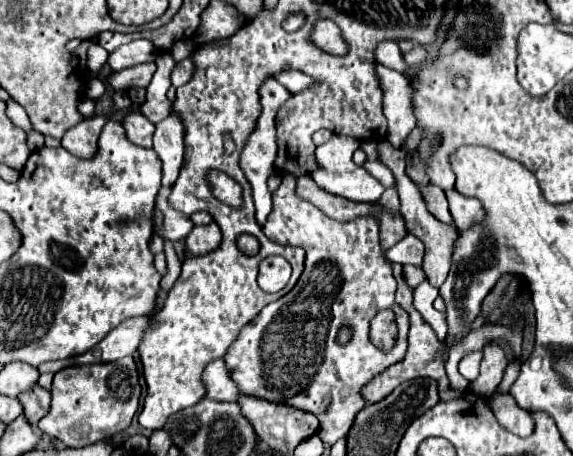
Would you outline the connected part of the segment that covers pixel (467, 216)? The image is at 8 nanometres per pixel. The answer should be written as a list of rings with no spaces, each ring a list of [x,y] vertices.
[[[454,188],[446,190],[446,198],[450,202],[450,214],[452,214],[458,230],[468,230],[470,226],[486,220],[486,210],[484,210],[482,202],[478,202],[476,198],[462,196]]]

